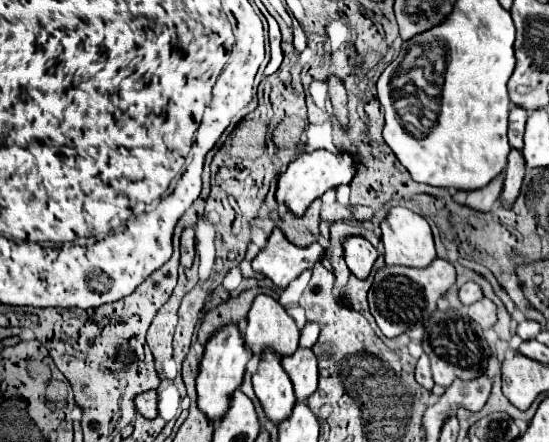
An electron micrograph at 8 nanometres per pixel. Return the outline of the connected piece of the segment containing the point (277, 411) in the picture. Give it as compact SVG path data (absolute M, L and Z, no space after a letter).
M265 353L265 357L261 357L257 373L253 375L253 387L267 419L275 425L283 423L297 399L287 373L281 369L281 359L275 353Z

